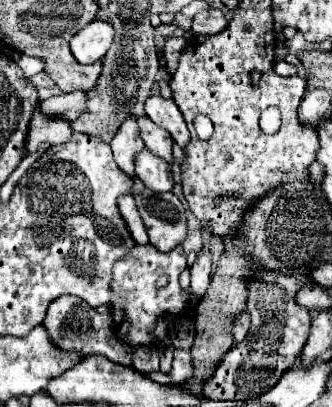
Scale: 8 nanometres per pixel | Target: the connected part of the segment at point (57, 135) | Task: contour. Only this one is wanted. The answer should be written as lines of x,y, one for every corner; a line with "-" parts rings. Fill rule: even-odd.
36,108
34,112
34,120
30,122
30,132
28,132
28,142
26,142
26,150
32,154
36,152
42,144
60,144
66,142
66,138
72,134
70,122
66,120
54,120
54,118
46,118
40,108

